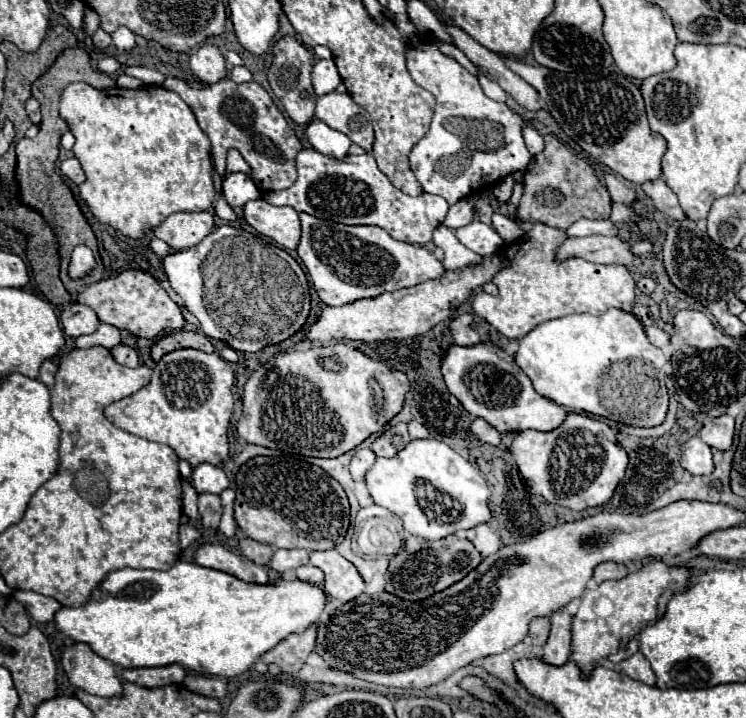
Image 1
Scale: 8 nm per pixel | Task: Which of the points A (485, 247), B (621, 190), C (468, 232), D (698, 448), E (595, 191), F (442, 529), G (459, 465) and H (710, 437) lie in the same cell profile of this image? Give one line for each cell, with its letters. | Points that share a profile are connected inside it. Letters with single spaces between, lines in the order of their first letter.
A C
B
D
E
F G
H

